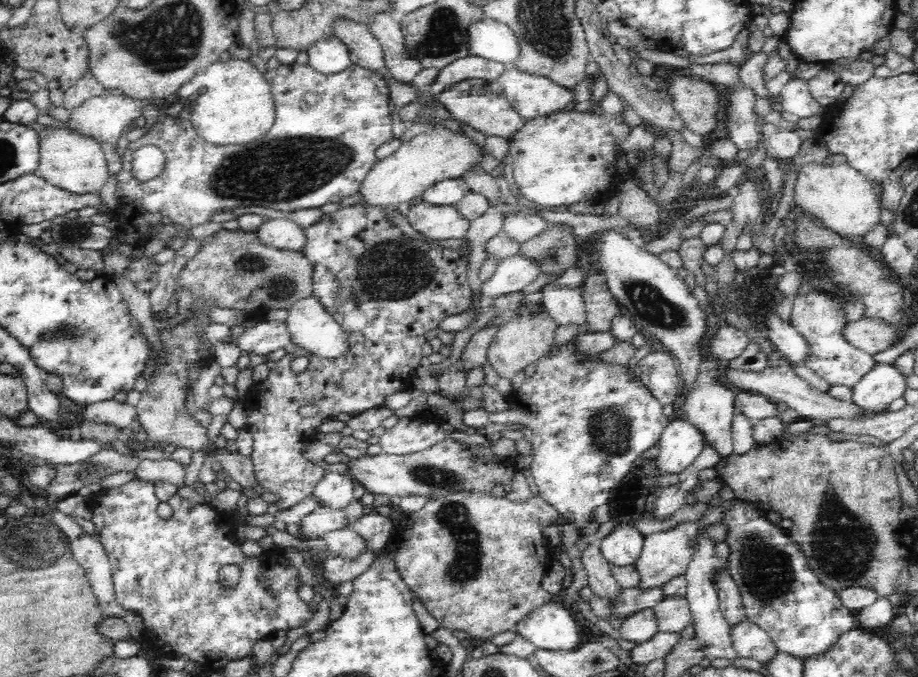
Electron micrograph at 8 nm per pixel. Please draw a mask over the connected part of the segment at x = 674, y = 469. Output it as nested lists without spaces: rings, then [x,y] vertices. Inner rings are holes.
[[[672,417],[657,442],[659,453],[654,459],[658,478],[662,474],[679,474],[692,464],[705,445],[702,429],[690,419]]]

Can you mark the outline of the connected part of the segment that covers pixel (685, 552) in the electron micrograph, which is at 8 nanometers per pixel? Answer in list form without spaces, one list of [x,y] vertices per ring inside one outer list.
[[[726,501],[721,502],[719,505],[710,506],[699,520],[684,521],[674,526],[674,528],[647,535],[644,540],[642,554],[640,554],[640,558],[633,564],[635,571],[639,575],[638,584],[633,588],[636,591],[642,592],[661,588],[669,580],[672,580],[672,578],[684,575],[690,562],[692,562],[692,552],[689,549],[690,538],[698,534],[700,528],[704,528],[704,526],[709,526],[717,522],[717,520],[720,520],[726,508],[728,508]]]

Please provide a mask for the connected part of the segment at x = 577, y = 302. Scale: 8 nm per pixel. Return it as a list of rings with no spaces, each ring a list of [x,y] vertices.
[[[543,284],[541,304],[559,325],[576,323],[585,328],[585,304],[581,286],[568,288],[564,284]]]

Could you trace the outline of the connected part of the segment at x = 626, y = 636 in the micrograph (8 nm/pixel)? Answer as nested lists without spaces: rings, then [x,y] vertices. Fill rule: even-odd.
[[[648,608],[639,614],[630,616],[618,628],[618,634],[622,636],[622,640],[634,642],[634,644],[640,645],[650,642],[652,637],[659,634],[658,622],[653,609]]]

